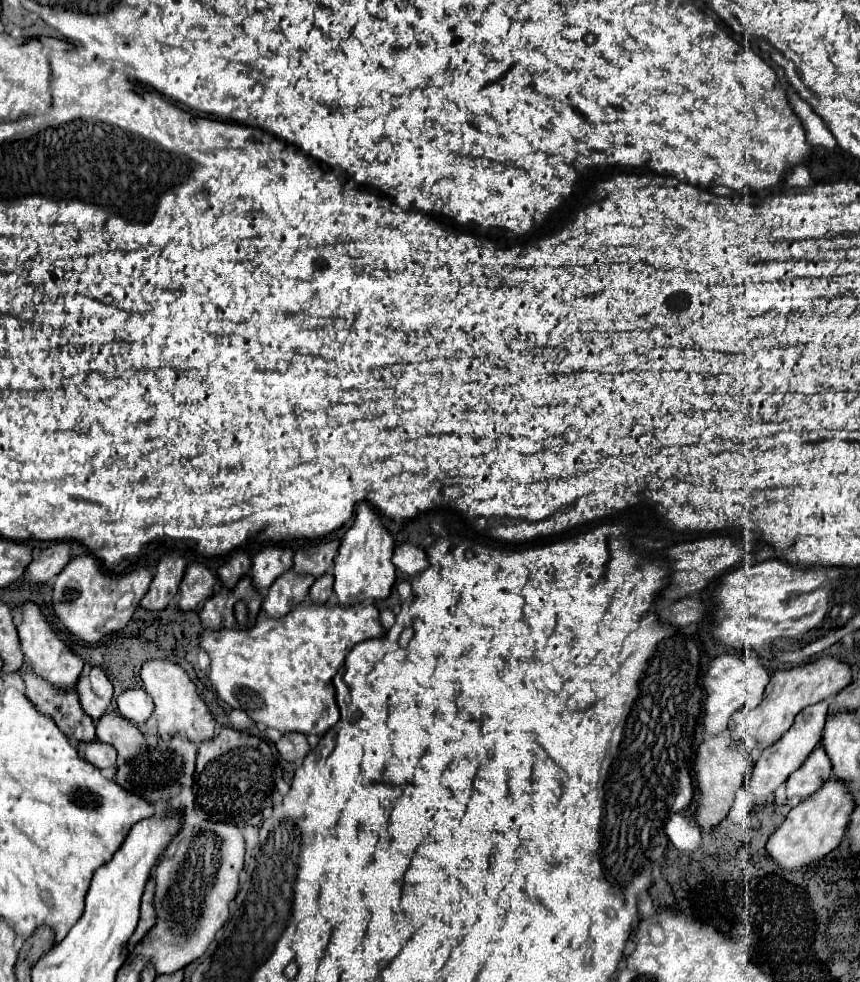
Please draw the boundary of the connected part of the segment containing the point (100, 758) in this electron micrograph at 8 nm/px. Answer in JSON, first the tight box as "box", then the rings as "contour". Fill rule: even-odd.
{"box":[78,739,116,769],"contour":[[[98,739],[90,741],[90,743],[78,743],[78,751],[86,757],[88,763],[92,763],[98,769],[104,767],[116,767],[116,749],[112,749],[112,745],[102,743]]]}

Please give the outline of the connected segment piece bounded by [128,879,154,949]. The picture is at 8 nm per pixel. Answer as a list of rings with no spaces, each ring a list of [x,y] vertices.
[[[150,879],[146,885],[146,891],[142,895],[142,907],[140,907],[140,923],[136,927],[136,933],[132,935],[128,949],[134,947],[136,941],[140,941],[144,937],[144,933],[154,925],[154,907],[152,907],[152,897],[154,897],[154,881]]]

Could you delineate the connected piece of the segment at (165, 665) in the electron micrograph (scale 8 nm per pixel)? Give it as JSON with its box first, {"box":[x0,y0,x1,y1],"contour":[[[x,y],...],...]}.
{"box":[140,659,210,735],"contour":[[[148,659],[142,665],[140,677],[144,681],[144,689],[154,699],[154,713],[158,719],[158,733],[160,735],[176,735],[188,725],[192,725],[192,719],[206,719],[210,715],[208,705],[200,699],[198,687],[190,681],[188,673],[170,659]]]}

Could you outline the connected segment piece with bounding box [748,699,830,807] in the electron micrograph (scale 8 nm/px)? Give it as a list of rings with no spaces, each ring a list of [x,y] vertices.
[[[830,699],[814,703],[814,705],[808,705],[806,709],[802,709],[796,715],[794,725],[776,743],[772,743],[770,747],[764,747],[760,751],[760,757],[756,759],[756,769],[752,771],[752,777],[748,781],[748,791],[754,795],[754,805],[756,807],[764,805],[766,799],[776,791],[776,787],[780,783],[784,783],[788,779],[788,775],[792,771],[796,771],[798,765],[804,763],[808,753],[820,743],[822,729],[824,729],[824,719],[826,719],[826,713],[828,713],[828,705],[830,705]]]

